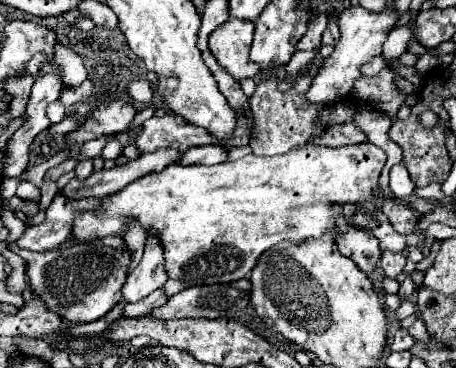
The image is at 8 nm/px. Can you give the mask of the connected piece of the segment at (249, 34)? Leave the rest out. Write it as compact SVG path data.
M229 18L209 36L209 50L219 66L235 76L237 82L243 78L255 78L259 66L249 60L249 46L253 40L253 22Z

